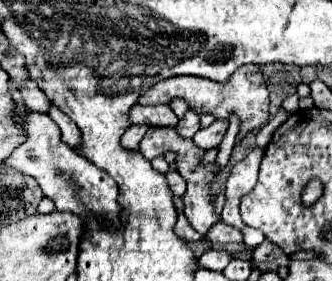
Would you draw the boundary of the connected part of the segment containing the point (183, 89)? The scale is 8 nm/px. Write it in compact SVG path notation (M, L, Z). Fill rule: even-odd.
M243 65L243 69L237 69L233 77L225 85L213 85L213 81L205 81L203 77L171 77L163 79L157 85L153 85L141 99L139 105L169 105L173 99L183 99L191 111L197 115L209 113L215 119L229 119L229 115L237 115L241 125L235 143L239 145L249 131L261 127L269 119L269 97L267 87L261 75L261 69L257 65Z

